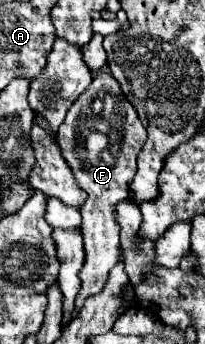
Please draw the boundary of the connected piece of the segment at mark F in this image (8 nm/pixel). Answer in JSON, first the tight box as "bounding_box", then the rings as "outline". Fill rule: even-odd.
{"bounding_box":[57,67,147,313],"outline":[[[107,67],[93,71],[91,85],[85,89],[85,93],[79,95],[79,99],[67,111],[67,117],[57,131],[57,145],[63,153],[63,159],[75,173],[75,183],[83,187],[83,191],[87,193],[87,201],[83,201],[83,205],[79,207],[79,213],[83,217],[81,231],[87,261],[79,273],[81,291],[75,301],[75,313],[83,307],[83,301],[87,297],[103,289],[109,271],[113,269],[113,265],[119,263],[119,225],[115,221],[113,205],[127,199],[129,183],[137,169],[137,155],[143,149],[145,137],[147,133],[137,117],[137,111],[123,95],[111,71]],[[87,131],[103,133],[107,135],[107,139],[97,139],[95,143],[91,143],[91,139],[79,139],[79,135]]]}

